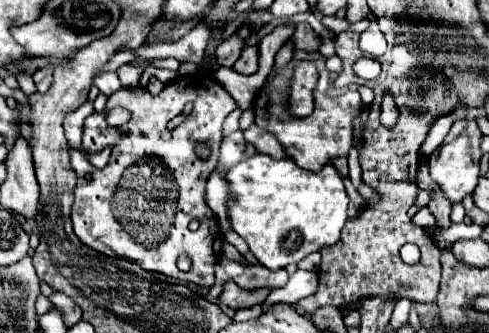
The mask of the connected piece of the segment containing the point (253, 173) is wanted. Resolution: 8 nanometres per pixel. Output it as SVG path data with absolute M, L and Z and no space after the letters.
M254 155L234 165L226 181L230 191L230 225L266 269L278 271L290 263L300 263L306 255L334 245L340 239L340 231L346 223L348 195L342 175L334 165L312 173L302 171L292 159L276 161L268 155Z

